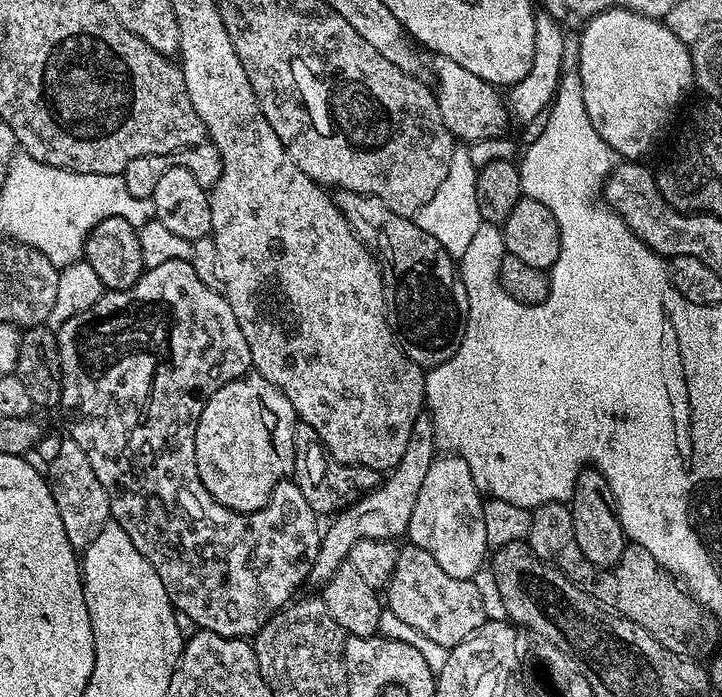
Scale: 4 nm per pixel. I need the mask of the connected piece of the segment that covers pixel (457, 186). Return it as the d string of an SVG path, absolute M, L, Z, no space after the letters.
M453 147L450 171L446 173L446 179L442 186L438 186L434 198L430 198L430 202L426 202L426 206L422 206L422 210L418 210L414 217L416 224L422 226L422 230L426 230L430 238L438 238L438 242L442 242L442 246L454 258L466 254L466 246L470 246L474 233L482 226L476 193L477 171L478 168L468 157L467 147Z

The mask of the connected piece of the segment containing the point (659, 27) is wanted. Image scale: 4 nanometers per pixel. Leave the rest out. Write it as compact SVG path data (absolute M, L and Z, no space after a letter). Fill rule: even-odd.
M607 8L605 12L596 13L596 15L591 17L585 24L588 25L585 26L584 33L579 33L578 39L580 41L582 102L586 106L586 114L594 126L594 130L598 130L598 134L602 134L602 138L615 150L617 157L623 158L628 162L639 161L651 150L652 143L656 140L656 135L667 126L668 119L675 114L676 107L684 100L684 95L686 95L691 88L694 88L696 75L694 74L694 66L692 65L691 47L689 47L685 40L678 38L678 34L674 34L674 30L670 30L663 19L654 16L643 16L640 12L635 12L629 8Z

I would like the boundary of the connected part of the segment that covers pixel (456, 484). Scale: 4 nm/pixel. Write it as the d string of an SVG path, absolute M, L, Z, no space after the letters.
M455 454L437 455L422 482L422 490L418 490L407 539L412 539L409 541L415 547L426 550L452 578L471 580L483 564L485 567L490 552L483 504L482 494L474 486L474 474L470 474L470 466L466 466L464 459Z

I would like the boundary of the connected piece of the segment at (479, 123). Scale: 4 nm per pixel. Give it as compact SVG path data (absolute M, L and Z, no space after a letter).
M445 56L433 59L432 72L436 75L434 91L438 110L442 110L442 122L451 130L453 137L460 142L471 142L480 139L503 137L508 131L510 113L505 97L498 93L497 85L488 84L478 74L470 74L466 66L458 66Z

